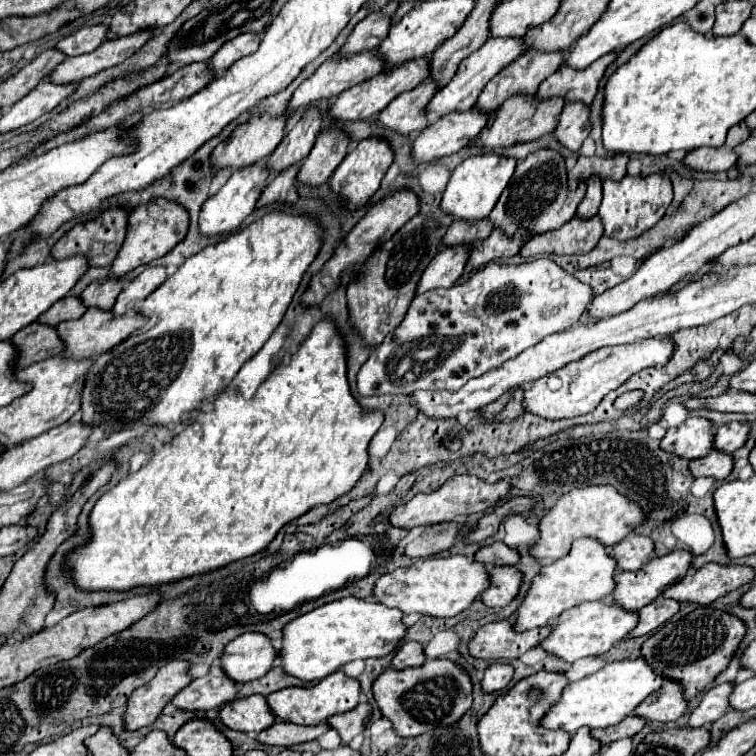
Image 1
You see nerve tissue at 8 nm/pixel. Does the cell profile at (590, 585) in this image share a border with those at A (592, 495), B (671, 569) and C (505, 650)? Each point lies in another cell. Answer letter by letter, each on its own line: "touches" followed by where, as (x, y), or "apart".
A: touches (573, 543)
B: touches (615, 584)
C: touches (529, 628)

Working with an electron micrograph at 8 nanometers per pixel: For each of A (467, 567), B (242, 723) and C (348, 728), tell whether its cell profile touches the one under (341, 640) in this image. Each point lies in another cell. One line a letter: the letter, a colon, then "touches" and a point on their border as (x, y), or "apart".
A: touches (389, 606)
B: apart
C: apart

